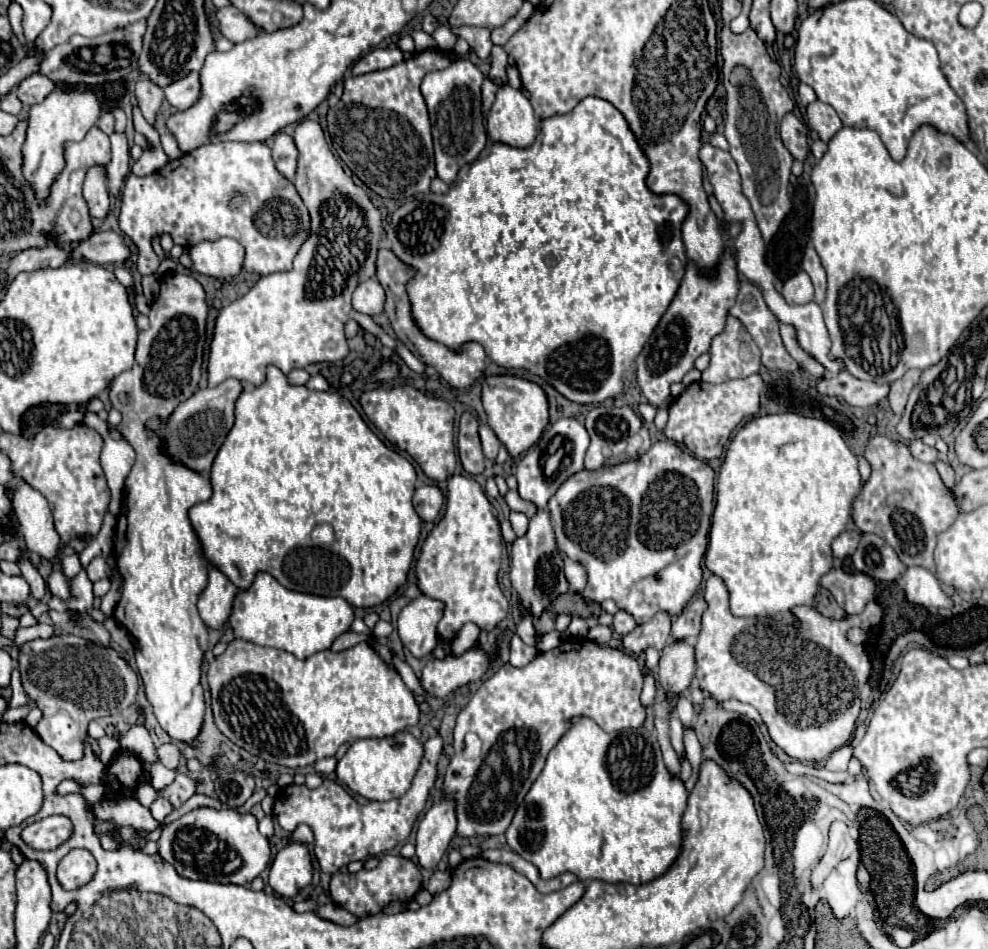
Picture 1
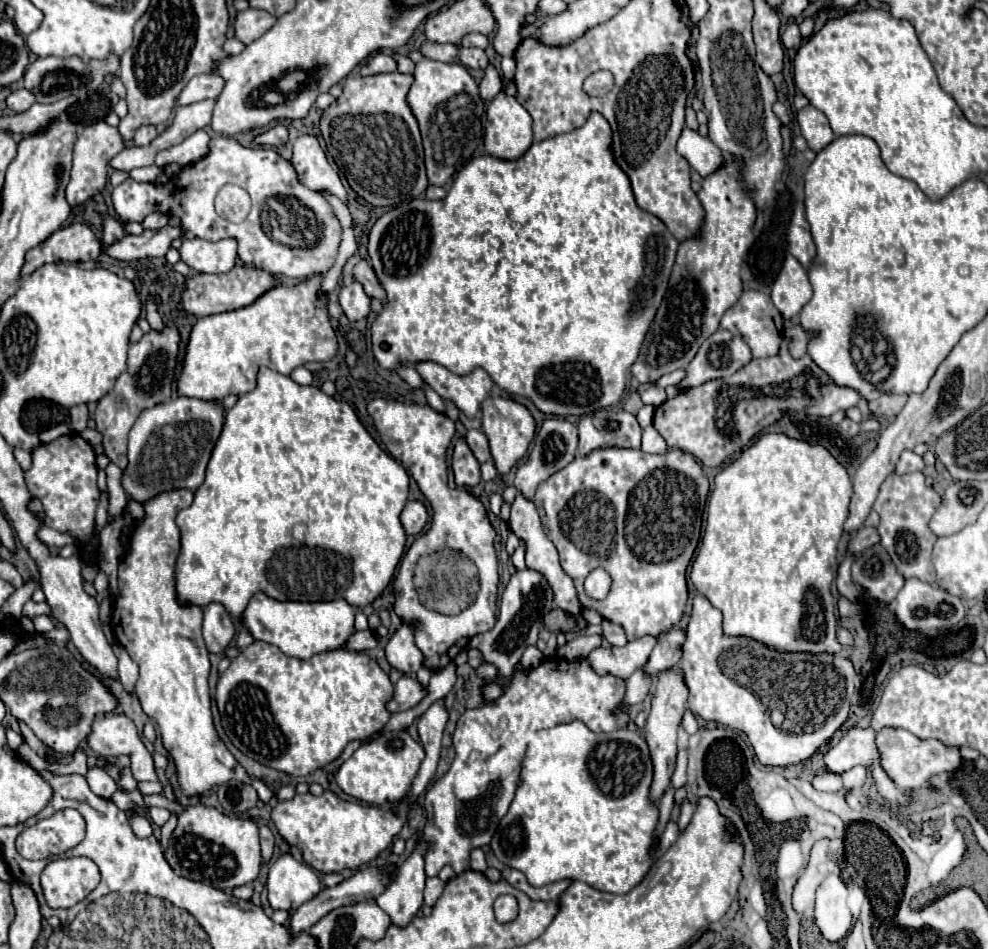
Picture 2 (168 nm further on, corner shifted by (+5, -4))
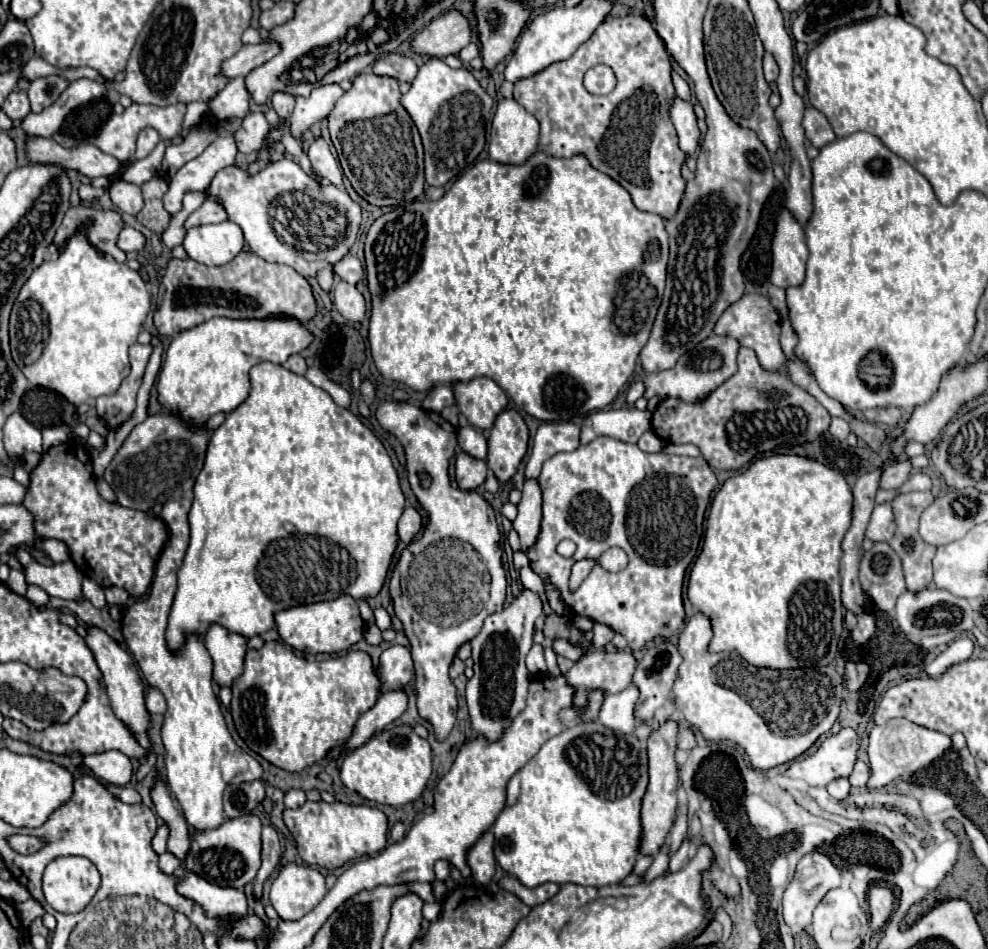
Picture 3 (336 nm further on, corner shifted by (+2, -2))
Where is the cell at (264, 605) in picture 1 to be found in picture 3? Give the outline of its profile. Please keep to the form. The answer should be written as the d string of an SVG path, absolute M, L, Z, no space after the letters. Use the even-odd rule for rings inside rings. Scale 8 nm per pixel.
M340 596L332 602L316 602L282 610L276 614L276 628L286 644L310 654L342 652L364 638L364 622L360 618L358 604L356 600L352 600L352 596Z

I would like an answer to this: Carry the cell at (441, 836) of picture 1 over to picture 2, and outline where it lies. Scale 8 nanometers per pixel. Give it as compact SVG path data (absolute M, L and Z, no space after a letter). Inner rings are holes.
M419 838L413 852L399 866L397 880L377 896L377 904L391 916L393 924L405 926L417 914L423 904L425 888L425 854L429 852L429 842Z

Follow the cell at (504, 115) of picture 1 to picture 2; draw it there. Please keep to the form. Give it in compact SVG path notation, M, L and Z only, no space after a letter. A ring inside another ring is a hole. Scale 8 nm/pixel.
M499 92L495 100L487 106L487 124L485 124L485 152L503 158L515 160L527 152L533 142L531 116L513 96Z

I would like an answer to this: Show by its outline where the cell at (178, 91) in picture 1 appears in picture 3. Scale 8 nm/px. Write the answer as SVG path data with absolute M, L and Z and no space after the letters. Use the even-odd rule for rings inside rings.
M264 38L258 44L242 46L242 50L238 54L234 54L230 60L226 60L222 64L222 74L228 78L246 76L248 72L252 72L252 68L266 64L278 52L280 52L280 44L276 40L270 40L270 38Z

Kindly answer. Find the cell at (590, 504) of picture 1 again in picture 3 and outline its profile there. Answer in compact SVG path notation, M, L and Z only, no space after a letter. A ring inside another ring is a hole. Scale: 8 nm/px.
M598 436L590 444L580 444L572 452L562 452L546 460L538 482L544 498L542 524L540 536L536 538L536 544L526 550L526 556L532 570L560 590L560 598L568 610L610 626L628 640L628 648L632 652L642 650L646 642L658 636L670 638L676 630L680 630L680 626L684 626L684 574L698 552L704 512L710 502L710 494L718 484L718 478L708 462L702 456L668 456L662 452L648 454L634 444L624 444L620 440L612 440L610 436ZM564 538L570 538L576 544L576 554L572 558L562 558L556 554L556 546ZM612 546L618 546L628 554L628 568L612 574L596 564L588 578L572 594L568 588L572 564L582 558L598 560L600 554Z

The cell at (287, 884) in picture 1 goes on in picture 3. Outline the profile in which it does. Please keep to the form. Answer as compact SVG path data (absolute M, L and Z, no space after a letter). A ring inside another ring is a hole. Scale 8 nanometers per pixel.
M286 864L270 888L270 904L282 920L300 920L326 894L324 876L310 866Z

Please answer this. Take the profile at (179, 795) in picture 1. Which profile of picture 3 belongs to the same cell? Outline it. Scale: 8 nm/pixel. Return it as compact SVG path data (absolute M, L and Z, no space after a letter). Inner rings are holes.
M162 854L160 856L160 870L164 874L168 874L168 876L178 874L178 866L180 866L180 862L178 862L176 856L172 856L172 854Z

